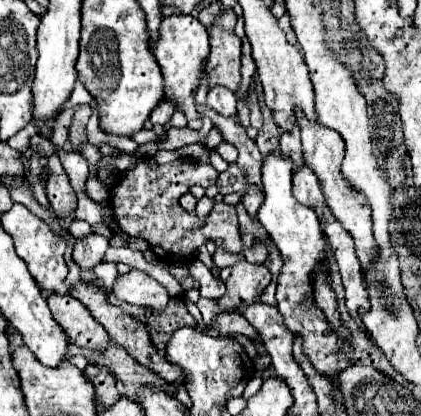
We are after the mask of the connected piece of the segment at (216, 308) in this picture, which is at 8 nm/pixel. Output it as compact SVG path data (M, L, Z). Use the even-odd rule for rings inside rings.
M240 261L232 267L232 273L226 281L226 293L220 299L198 299L198 309L204 317L206 329L214 327L214 317L220 313L232 313L240 309L240 305L248 305L252 289L252 303L260 301L260 295L270 285L270 271L264 265L250 265Z

